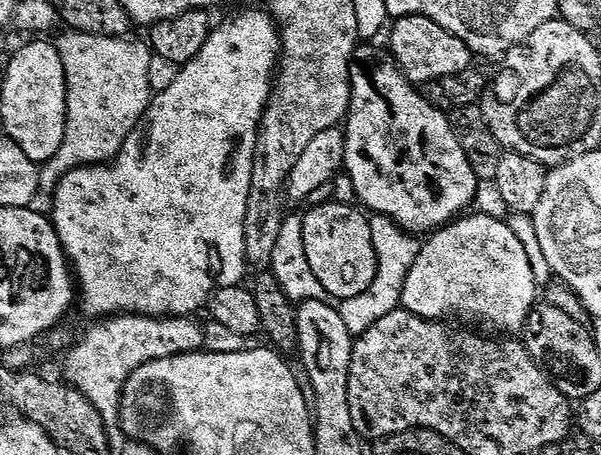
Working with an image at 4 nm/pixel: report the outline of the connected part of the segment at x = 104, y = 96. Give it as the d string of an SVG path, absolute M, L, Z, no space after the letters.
M66 30L66 33L56 40L66 75L66 129L60 150L51 160L41 165L40 184L43 189L53 189L73 168L97 166L113 161L138 123L142 121L142 117L146 115L152 99L152 91L150 92L152 49L149 43L142 41L141 44L134 39L121 36L94 36L91 32Z

